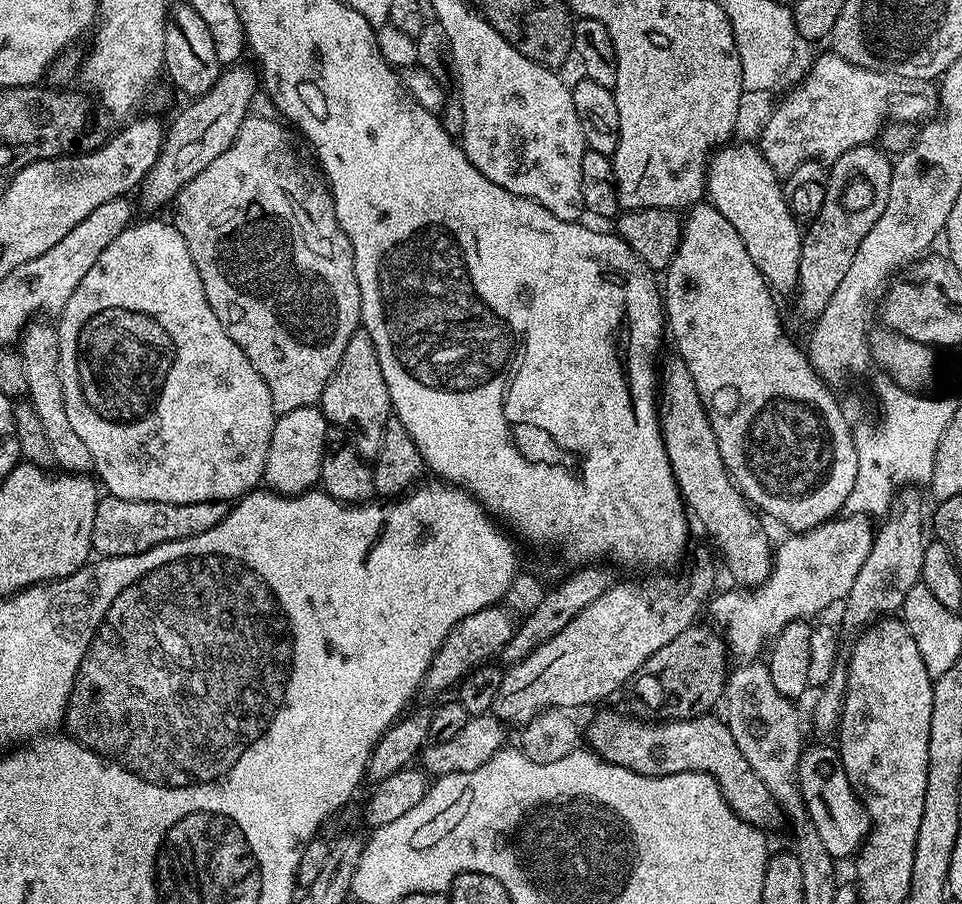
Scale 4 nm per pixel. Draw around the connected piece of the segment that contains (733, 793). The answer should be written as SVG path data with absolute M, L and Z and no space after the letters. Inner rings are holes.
M600 712L589 722L588 732L586 728L587 747L606 762L643 776L704 772L720 787L722 798L735 816L761 830L778 827L782 824L782 813L770 790L766 790L766 782L750 770L750 762L746 762L742 750L738 750L738 742L734 742L727 723L714 717L709 714L693 720L652 723L644 718L635 720L632 716L623 716L620 712Z

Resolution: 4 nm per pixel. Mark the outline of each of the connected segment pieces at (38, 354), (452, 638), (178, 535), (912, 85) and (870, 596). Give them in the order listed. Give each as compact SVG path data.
M29 323L19 341L19 367L24 368L24 380L28 383L26 399L32 403L38 419L50 442L50 451L56 459L55 467L68 474L88 474L93 471L92 455L86 442L78 438L77 432L70 426L70 417L66 415L66 398L62 394L62 378L60 377L60 334L55 327L48 324Z
M500 606L483 608L452 628L452 633L446 638L446 642L442 642L438 654L428 668L426 688L432 692L444 692L452 687L455 689L470 672L487 665L491 656L492 659L499 657L514 631L514 620L512 624L511 618L502 609Z
M104 494L97 499L94 510L92 550L101 557L142 554L146 550L162 546L164 542L190 538L194 534L202 534L202 530L210 530L210 526L218 526L228 509L229 505L222 500L175 504L138 502Z
M828 50L825 56L820 56L812 64L812 73L805 78L800 88L796 89L784 102L780 104L772 112L772 117L764 124L764 129L760 132L760 140L758 139L758 147L760 153L766 158L766 162L770 162L770 166L778 174L787 174L793 172L798 166L802 166L807 160L818 160L821 162L831 162L839 158L842 154L846 154L846 150L854 150L863 144L873 143L884 131L889 122L897 124L916 124L929 119L937 111L938 108L938 88L933 81L923 80L922 78L906 78L899 76L893 72L875 72L869 68L863 68L857 64L852 64L845 56L837 56L835 51Z
M900 498L895 501L888 518L884 525L879 525L873 548L866 554L866 562L862 562L862 570L858 570L858 578L854 578L854 586L850 586L850 594L842 604L844 624L852 634L881 618L899 613L906 602L906 594L920 583L926 543L924 528L920 525L920 508L914 501Z

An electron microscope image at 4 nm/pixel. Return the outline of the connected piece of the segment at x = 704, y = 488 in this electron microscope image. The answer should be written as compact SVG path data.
M678 354L671 355L665 355L658 368L658 407L660 433L676 484L691 515L704 523L705 530L720 547L729 574L740 583L737 585L744 590L758 588L772 573L774 544L768 541L768 532L760 525L761 517L745 500L722 462L718 438L714 438L708 411L702 406L698 386L694 386L686 362Z

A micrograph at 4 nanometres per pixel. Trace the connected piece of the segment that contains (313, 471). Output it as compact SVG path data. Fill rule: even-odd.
M317 405L299 407L298 410L281 413L277 417L264 467L263 483L269 491L284 496L297 496L311 491L319 483L325 435L329 427L324 412Z

